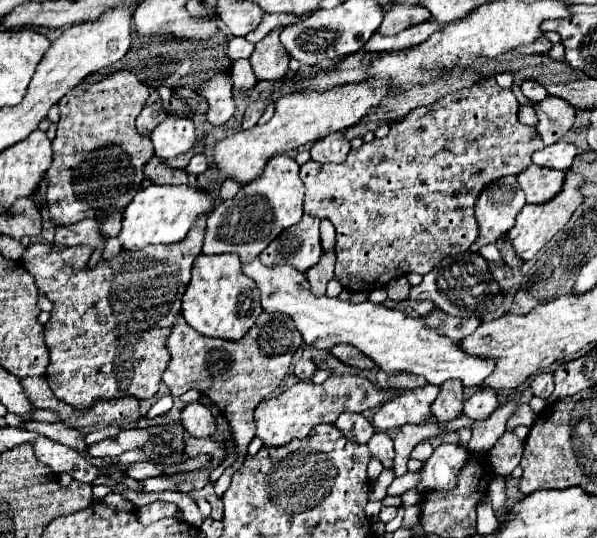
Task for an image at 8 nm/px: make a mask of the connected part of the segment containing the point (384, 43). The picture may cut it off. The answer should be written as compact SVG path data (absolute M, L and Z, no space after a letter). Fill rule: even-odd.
M433 17L423 21L423 23L417 23L417 25L411 25L407 29L403 29L401 33L397 35L391 35L391 37L381 37L381 35L373 35L369 39L369 43L365 43L365 51L401 51L401 49L409 49L409 47L415 47L423 41L427 41L435 31L439 31L443 25L437 23Z

